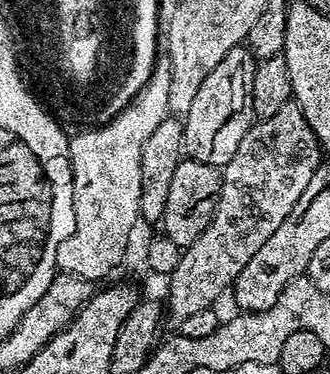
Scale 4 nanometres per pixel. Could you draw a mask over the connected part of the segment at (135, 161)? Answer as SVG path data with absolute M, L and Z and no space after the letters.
M166 54L155 57L155 65L151 68L145 86L106 124L86 130L76 131L69 140L71 149L71 173L73 174L73 214L75 225L73 234L61 242L57 250L56 269L68 276L80 276L83 280L98 282L102 276L107 276L123 260L127 252L127 243L131 240L131 231L135 223L140 223L139 207L141 206L141 150L145 141L153 135L153 130L161 126L163 120L169 116L169 90L165 90L163 106L157 106L157 88L151 90L153 80L157 76L157 66L171 64Z

